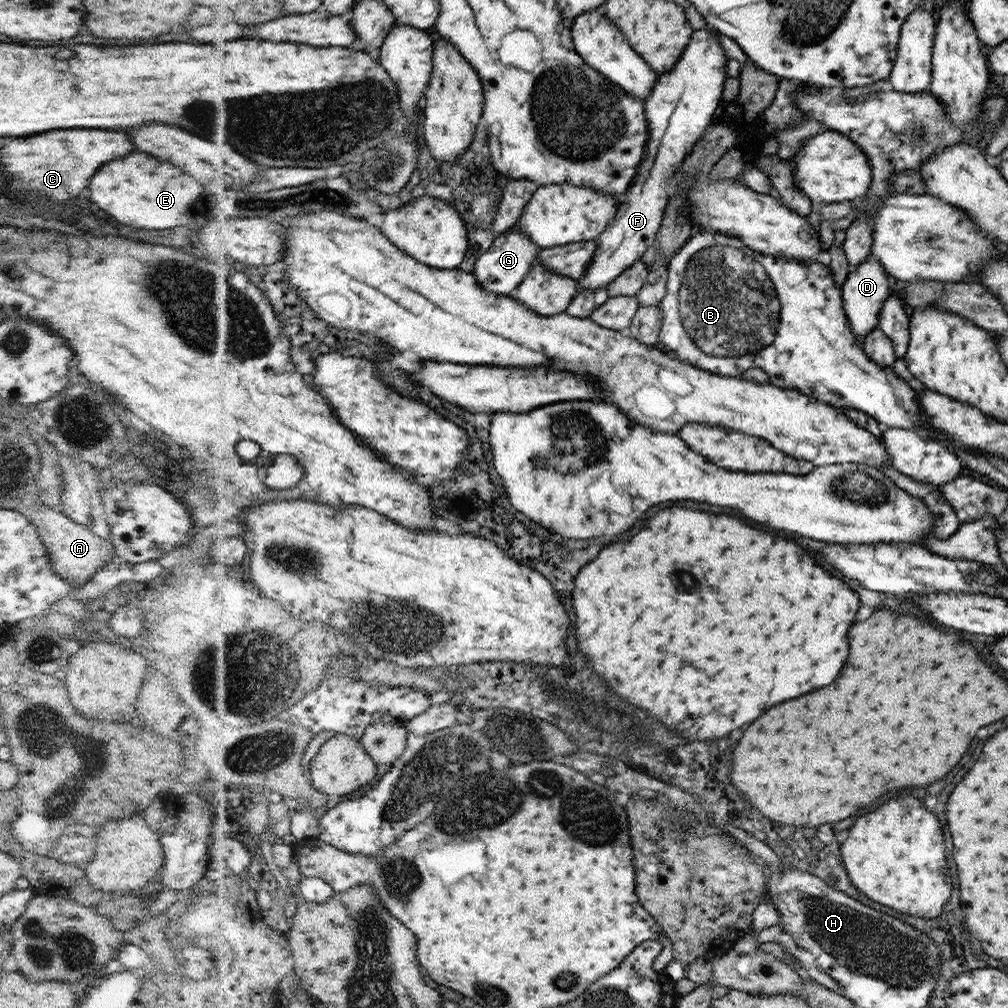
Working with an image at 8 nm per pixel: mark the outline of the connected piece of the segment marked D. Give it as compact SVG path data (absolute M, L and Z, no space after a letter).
M872 254L858 266L852 268L843 284L844 312L848 316L848 324L852 326L852 334L860 345L864 343L864 336L879 326L880 310L887 302L890 290L888 289L888 272Z

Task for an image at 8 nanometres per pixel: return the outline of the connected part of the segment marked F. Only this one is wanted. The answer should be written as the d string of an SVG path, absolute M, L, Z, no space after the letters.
M710 27L696 30L675 68L659 75L651 96L643 101L650 129L648 156L642 160L638 176L616 211L615 218L597 239L598 245L596 252L592 253L592 263L588 265L588 271L584 271L584 275L577 280L579 291L607 287L626 268L639 260L656 240L670 196L670 177L682 158L692 152L692 146L707 130L706 126L710 124L712 114L720 104L722 88L726 82L726 58L718 39L716 31L710 30Z

